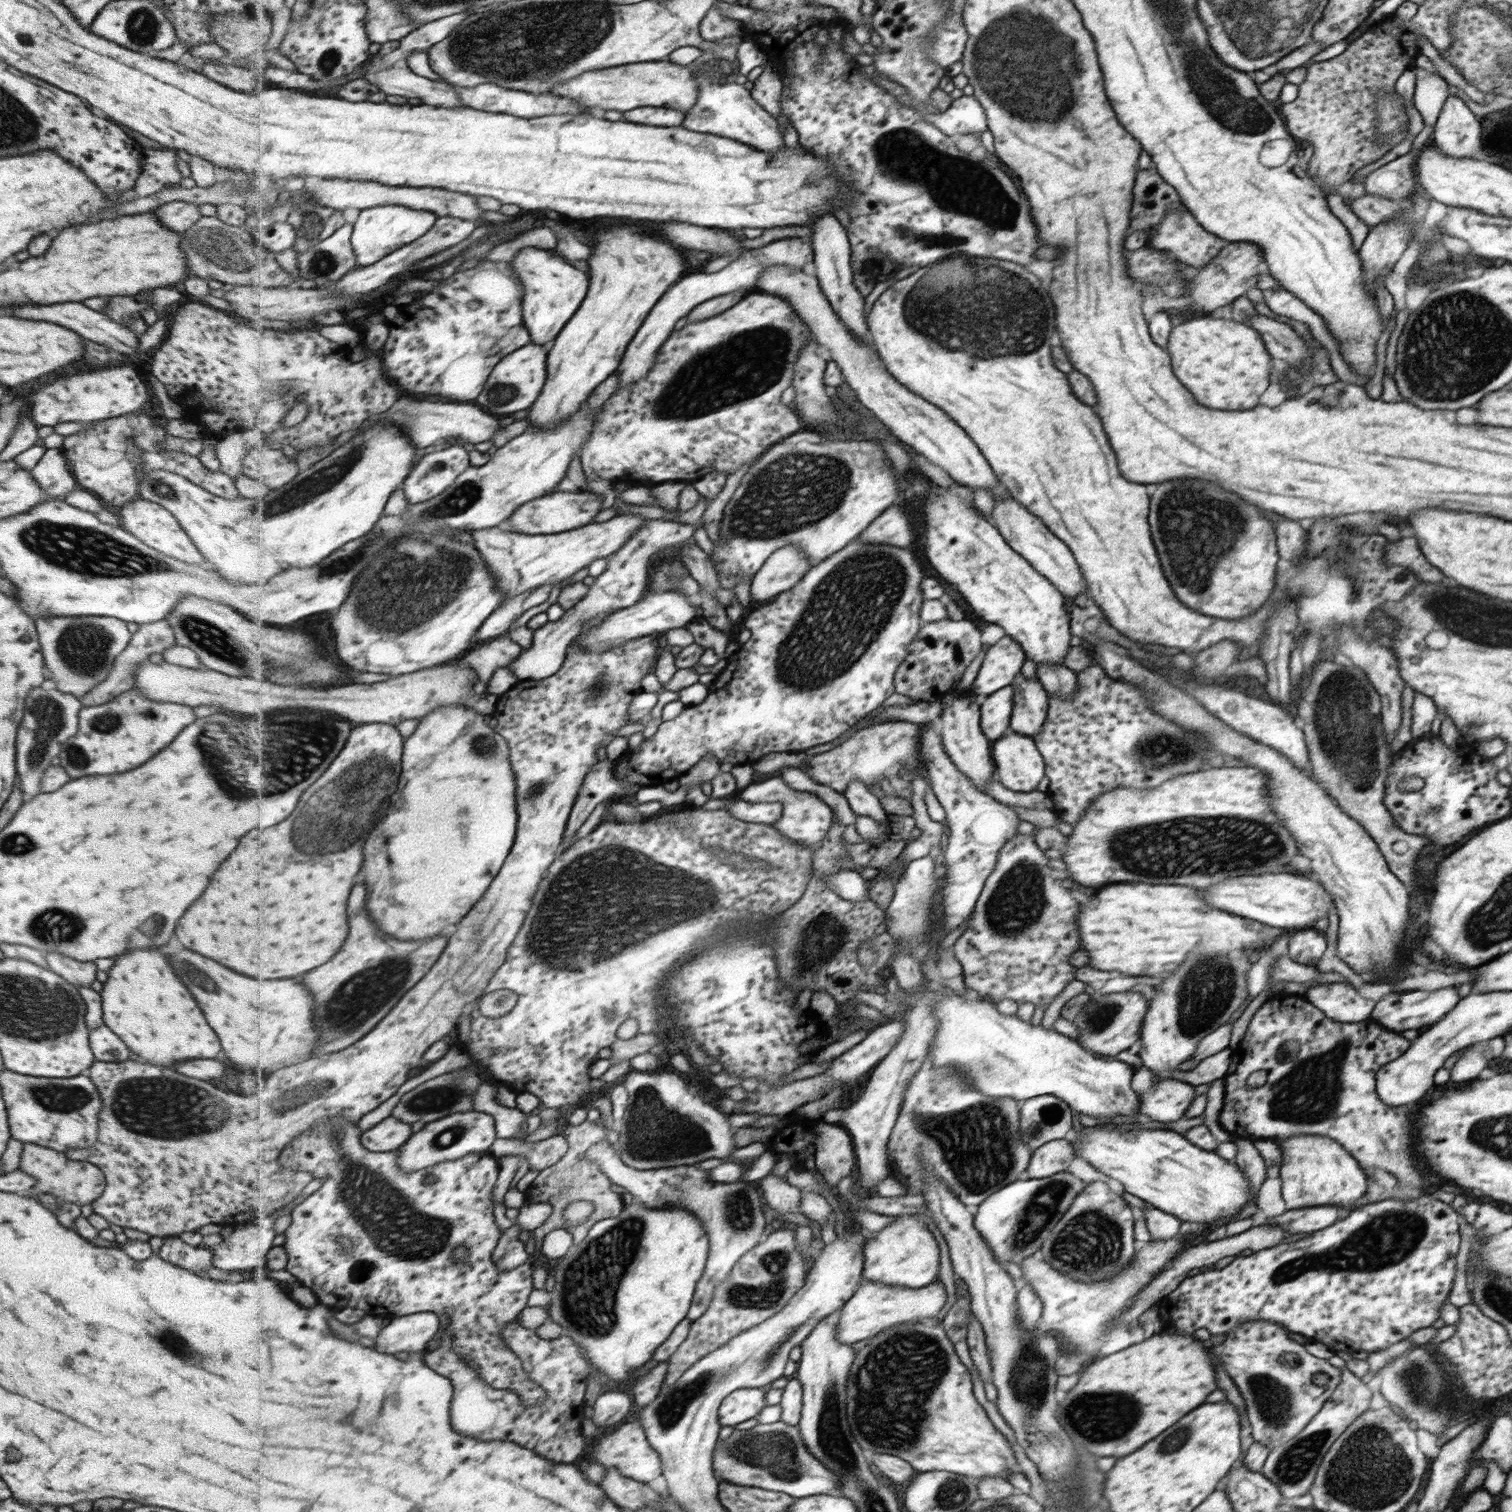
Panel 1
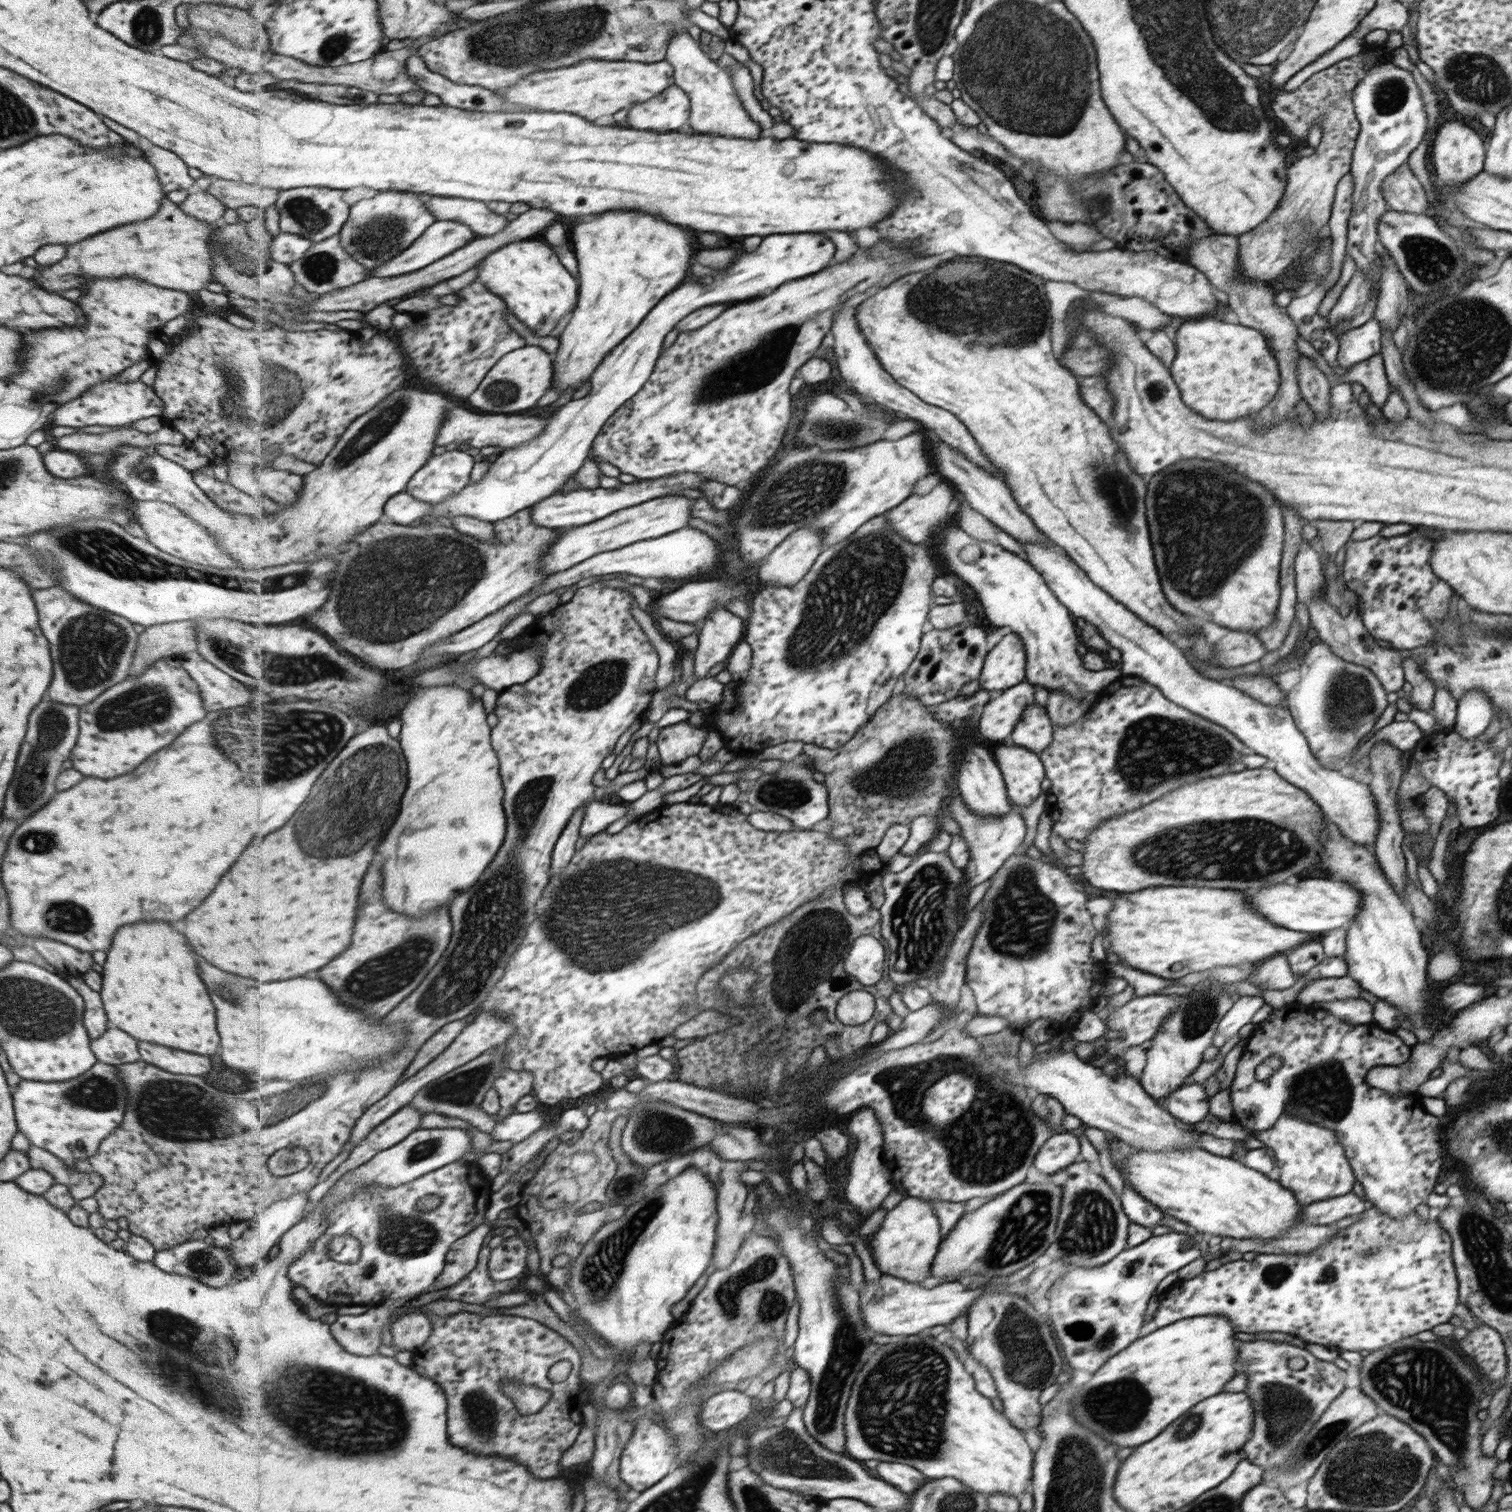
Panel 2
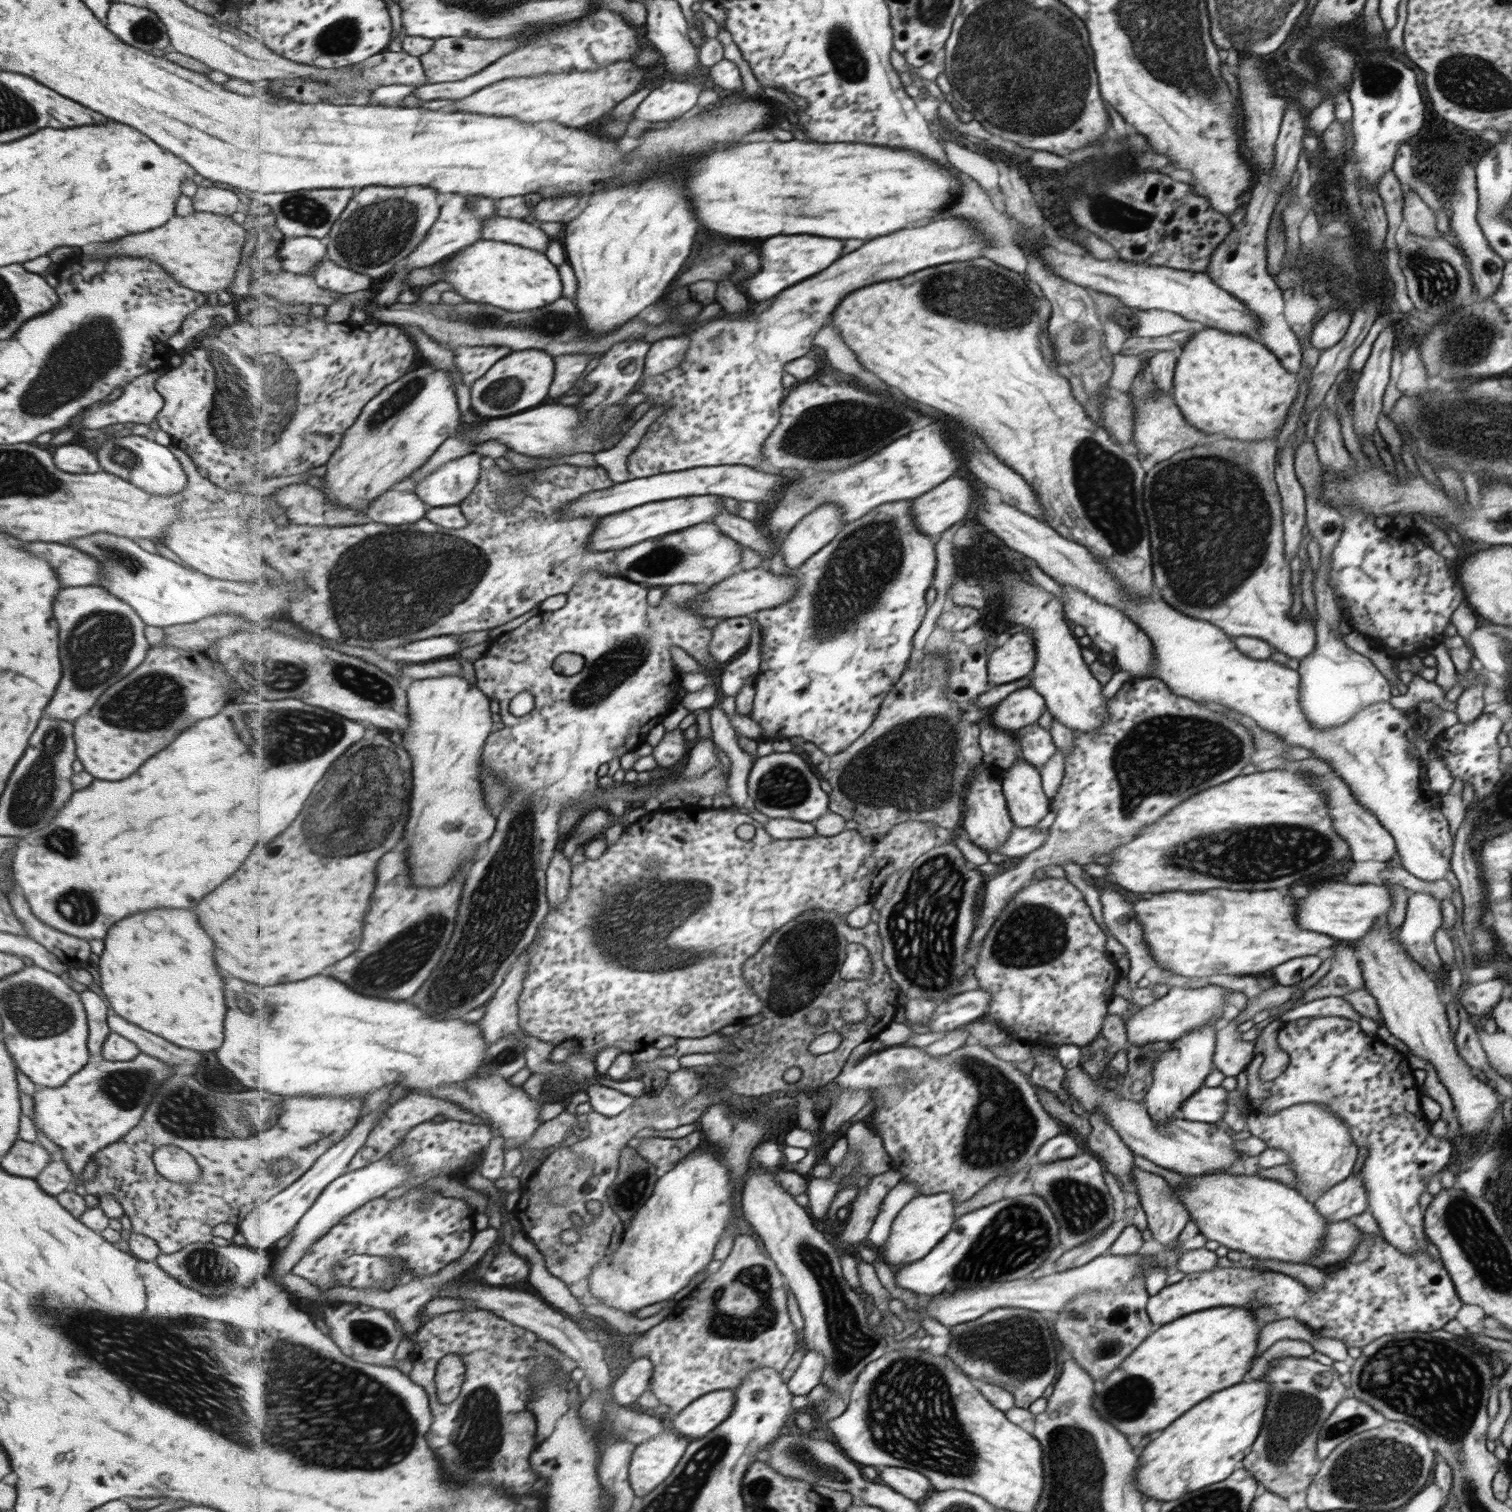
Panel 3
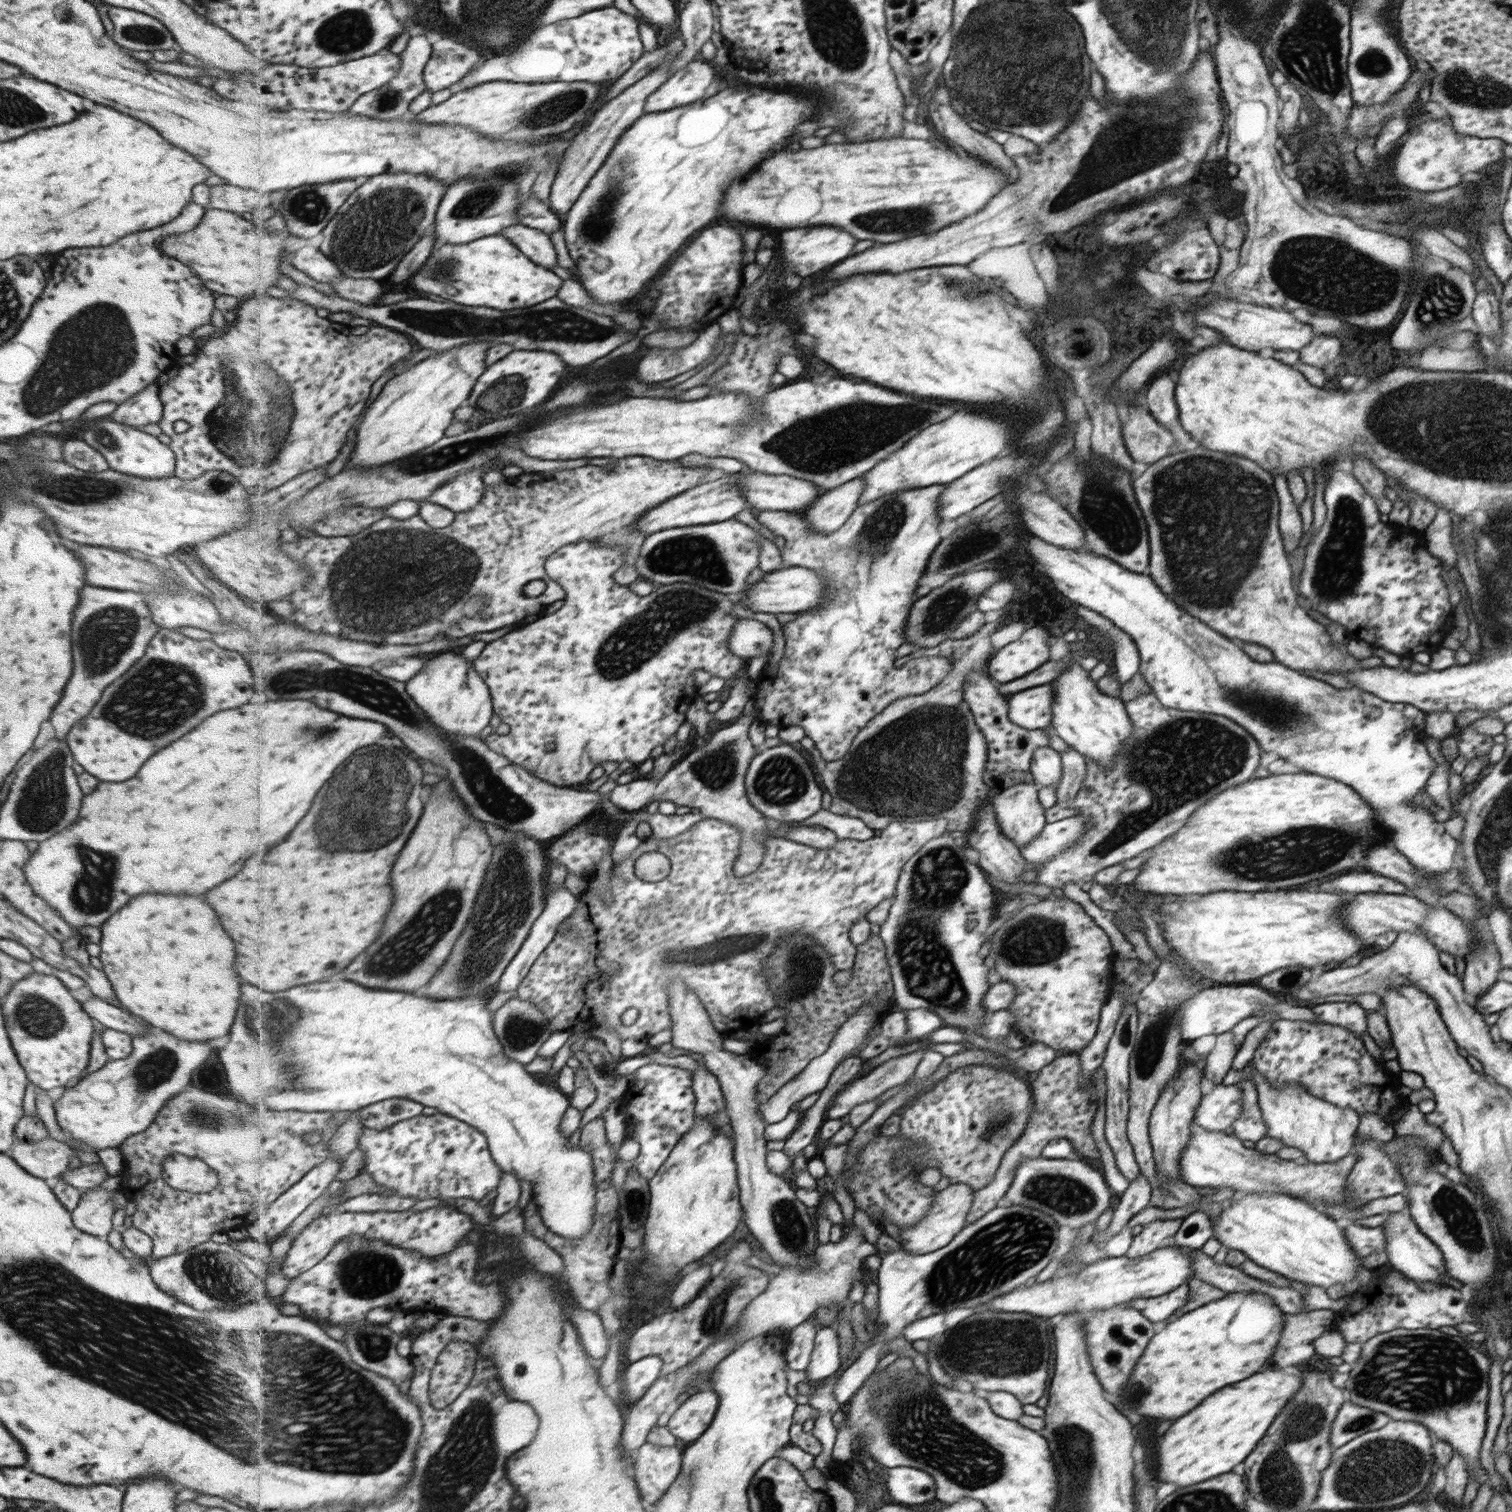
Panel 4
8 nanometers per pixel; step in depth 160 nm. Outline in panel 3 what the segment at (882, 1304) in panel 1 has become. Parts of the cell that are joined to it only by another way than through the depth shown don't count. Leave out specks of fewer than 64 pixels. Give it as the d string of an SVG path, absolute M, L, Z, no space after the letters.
M1109 1254L1099 1255L1093 1258L1089 1263L1083 1264L1065 1272L1055 1272L1049 1276L1035 1275L1032 1278L1024 1277L1007 1282L997 1282L986 1286L985 1288L971 1288L970 1290L956 1290L951 1295L945 1295L944 1292L937 1297L929 1297L929 1301L923 1307L925 1314L937 1320L943 1326L955 1326L962 1322L969 1322L985 1315L988 1311L995 1308L1019 1308L1033 1312L1051 1312L1054 1316L1075 1297L1085 1295L1086 1292L1095 1292L1096 1290L1110 1290L1110 1288L1122 1288L1124 1284L1141 1273L1144 1279L1144 1287L1149 1297L1158 1294L1165 1286L1165 1279L1170 1269L1161 1270L1152 1266L1163 1266L1160 1263L1158 1255L1142 1256L1133 1254Z

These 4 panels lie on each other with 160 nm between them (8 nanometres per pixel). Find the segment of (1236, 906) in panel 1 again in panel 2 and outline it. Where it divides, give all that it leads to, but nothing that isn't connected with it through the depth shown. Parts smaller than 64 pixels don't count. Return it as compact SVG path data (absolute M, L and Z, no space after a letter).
M1307 878L1307 880L1299 880L1293 886L1283 882L1267 888L1257 888L1255 894L1251 896L1251 902L1247 904L1255 904L1255 908L1259 908L1263 916L1271 916L1266 919L1273 920L1275 925L1295 932L1320 936L1327 930L1335 930L1335 928L1346 930L1360 912L1359 901L1361 894L1350 884L1327 878Z

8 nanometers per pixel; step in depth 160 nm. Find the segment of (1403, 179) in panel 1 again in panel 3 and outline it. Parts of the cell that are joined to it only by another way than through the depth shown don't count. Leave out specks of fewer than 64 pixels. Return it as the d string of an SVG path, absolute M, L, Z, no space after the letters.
M1411 189L1402 197L1402 219L1407 222L1411 234L1425 238L1437 238L1436 218L1432 210Z

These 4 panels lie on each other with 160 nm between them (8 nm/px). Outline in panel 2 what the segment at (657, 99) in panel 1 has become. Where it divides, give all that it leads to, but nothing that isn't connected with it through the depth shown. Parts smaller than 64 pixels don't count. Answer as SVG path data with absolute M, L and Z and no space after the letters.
M665 58L661 62L640 63L626 60L583 60L575 66L561 68L561 70L541 70L529 74L527 78L519 80L505 88L502 98L511 106L521 106L525 110L543 110L543 112L575 112L583 118L601 120L601 116L617 114L623 108L633 108L635 105L650 101L653 96L659 96L675 85L675 67Z

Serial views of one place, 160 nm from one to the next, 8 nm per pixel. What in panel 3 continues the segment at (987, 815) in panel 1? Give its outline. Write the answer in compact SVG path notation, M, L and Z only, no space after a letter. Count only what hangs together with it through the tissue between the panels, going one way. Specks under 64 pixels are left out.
M1036 827L1011 828L1010 836L997 850L997 863L1001 864L1013 856L1026 856L1038 850L1048 836L1047 831L1038 830Z

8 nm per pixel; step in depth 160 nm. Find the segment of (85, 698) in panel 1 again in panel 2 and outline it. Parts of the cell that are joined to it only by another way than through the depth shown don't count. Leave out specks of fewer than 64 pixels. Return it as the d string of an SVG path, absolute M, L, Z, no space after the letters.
M175 621L153 624L138 634L134 659L128 668L127 677L140 673L154 660L180 656L196 650L196 630L193 621Z

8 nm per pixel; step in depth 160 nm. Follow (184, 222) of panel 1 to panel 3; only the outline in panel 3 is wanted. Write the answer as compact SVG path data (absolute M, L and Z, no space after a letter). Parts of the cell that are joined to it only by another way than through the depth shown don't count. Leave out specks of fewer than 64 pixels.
M200 186L196 188L196 193L190 199L194 212L210 212L229 217L243 207L246 198L246 195L238 191Z

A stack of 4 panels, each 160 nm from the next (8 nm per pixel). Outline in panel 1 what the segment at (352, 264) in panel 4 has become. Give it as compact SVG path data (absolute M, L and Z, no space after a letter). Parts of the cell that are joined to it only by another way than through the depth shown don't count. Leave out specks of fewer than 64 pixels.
M377 205L360 211L352 234L352 245L359 266L371 266L402 246L421 239L434 227L438 218L434 212L409 208L407 205Z

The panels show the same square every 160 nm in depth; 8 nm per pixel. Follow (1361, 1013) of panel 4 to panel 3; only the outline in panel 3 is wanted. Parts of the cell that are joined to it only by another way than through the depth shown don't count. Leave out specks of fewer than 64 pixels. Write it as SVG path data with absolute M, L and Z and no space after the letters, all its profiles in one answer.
M1325 996L1289 1008L1280 1014L1279 1019L1284 1022L1324 1016L1340 1016L1353 1022L1358 1022L1361 1017L1343 997Z

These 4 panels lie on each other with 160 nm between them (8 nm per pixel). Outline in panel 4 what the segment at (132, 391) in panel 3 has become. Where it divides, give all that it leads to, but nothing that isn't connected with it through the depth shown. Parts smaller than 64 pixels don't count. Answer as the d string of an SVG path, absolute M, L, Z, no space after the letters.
M154 381L125 402L117 405L110 416L115 422L137 429L145 424L159 422L161 414L162 405L158 397L158 386Z

